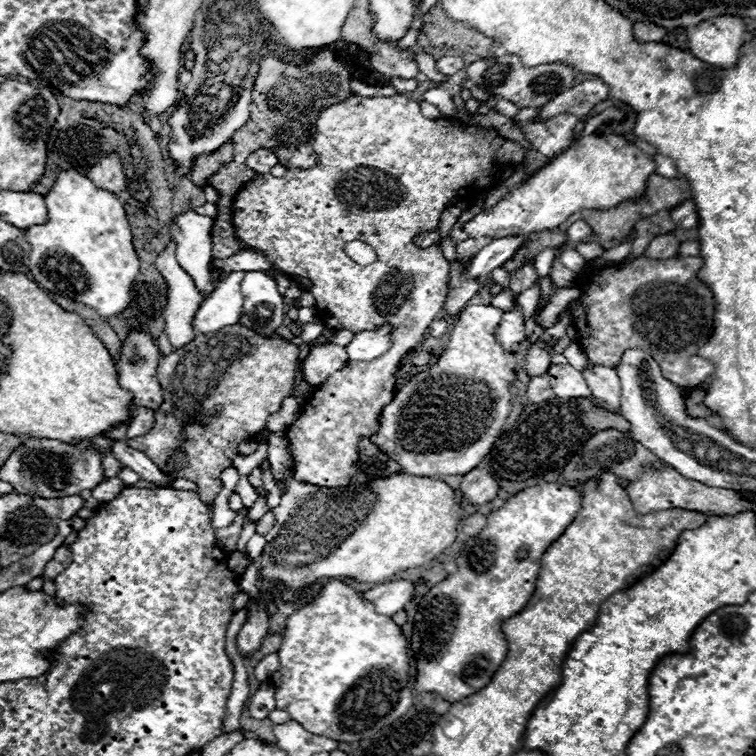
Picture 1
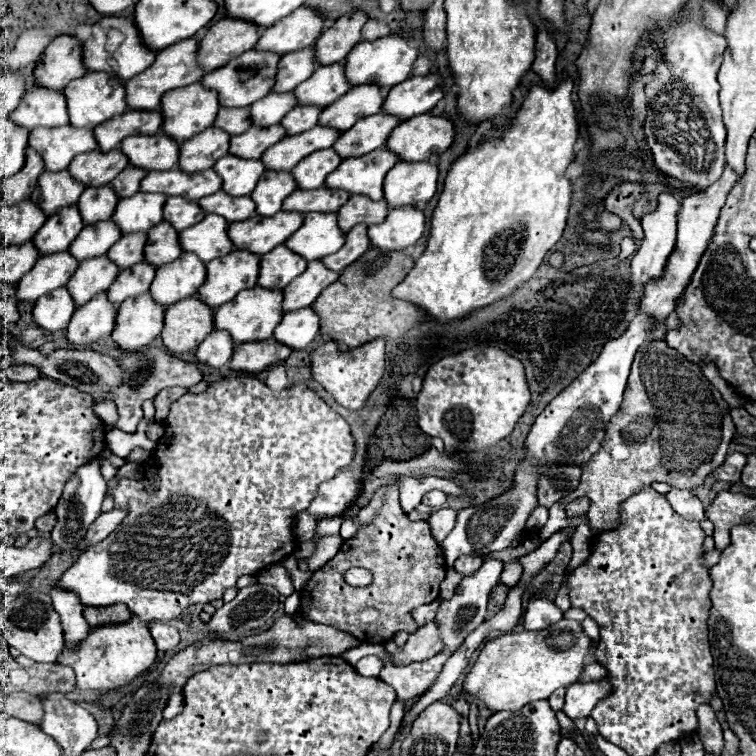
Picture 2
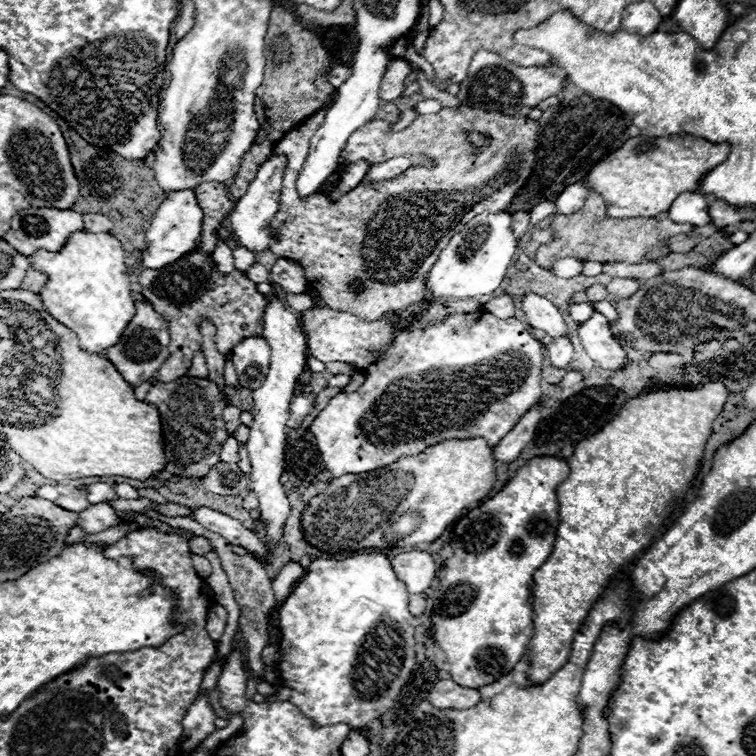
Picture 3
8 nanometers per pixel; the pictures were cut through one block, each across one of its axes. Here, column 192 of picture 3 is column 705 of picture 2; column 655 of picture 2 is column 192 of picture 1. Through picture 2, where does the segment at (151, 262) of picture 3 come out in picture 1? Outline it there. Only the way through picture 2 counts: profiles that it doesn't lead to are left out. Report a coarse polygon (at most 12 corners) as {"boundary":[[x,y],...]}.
{"boundary":[[172,246],[156,266],[168,282],[166,334],[174,348],[196,336],[204,298],[178,266]]}

